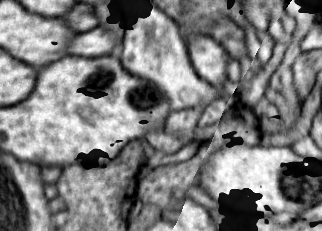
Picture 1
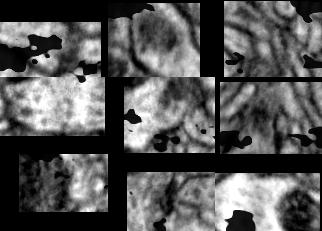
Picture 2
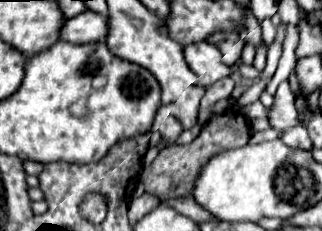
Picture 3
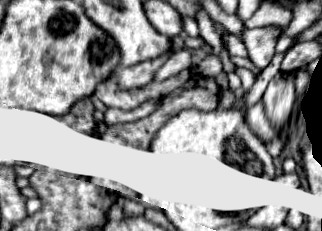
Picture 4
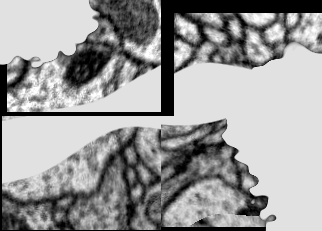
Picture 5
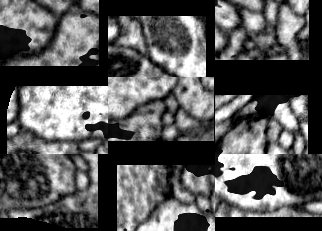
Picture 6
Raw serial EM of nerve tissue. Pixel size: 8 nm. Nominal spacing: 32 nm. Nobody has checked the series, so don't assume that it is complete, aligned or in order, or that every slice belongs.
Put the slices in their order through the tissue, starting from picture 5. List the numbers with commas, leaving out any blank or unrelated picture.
5, 6, 2, 4, 1, 3

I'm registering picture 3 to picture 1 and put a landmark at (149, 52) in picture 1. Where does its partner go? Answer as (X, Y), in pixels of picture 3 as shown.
(138, 43)

